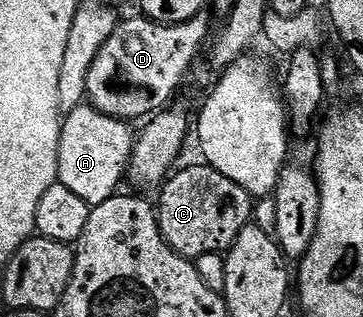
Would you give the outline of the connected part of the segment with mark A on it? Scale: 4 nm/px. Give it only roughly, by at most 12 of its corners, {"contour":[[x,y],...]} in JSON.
{"contour":[[90,105],[59,127],[59,182],[89,205],[112,198],[133,131]]}

